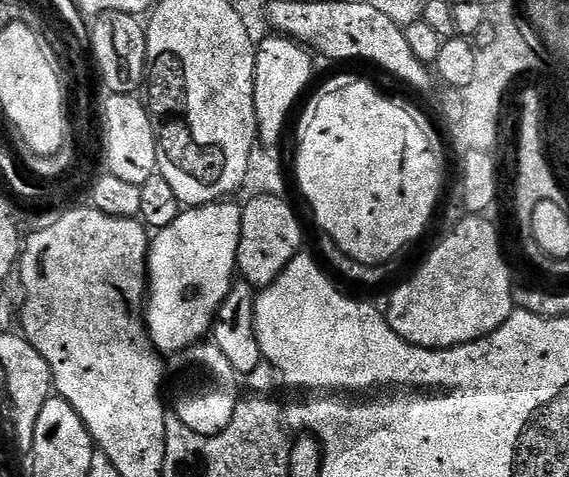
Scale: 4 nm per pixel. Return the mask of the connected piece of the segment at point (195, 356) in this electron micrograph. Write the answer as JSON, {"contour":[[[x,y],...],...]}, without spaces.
{"contour":[[[200,342],[191,349],[192,364],[197,370],[180,384],[176,397],[170,400],[170,408],[174,415],[197,434],[217,436],[226,426],[230,426],[230,418],[234,418],[234,406],[238,399],[238,375],[230,366],[229,359],[213,342]]]}

